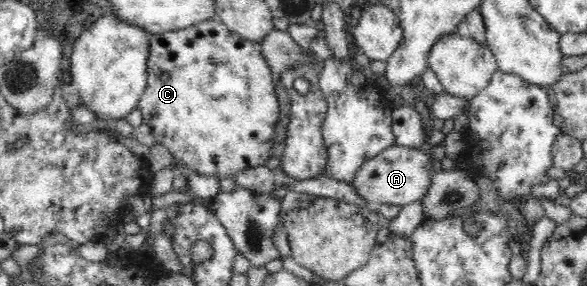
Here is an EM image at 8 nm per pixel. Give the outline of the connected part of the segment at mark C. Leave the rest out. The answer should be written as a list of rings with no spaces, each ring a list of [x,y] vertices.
[[[214,18],[198,22],[186,29],[150,34],[149,38],[150,53],[147,61],[147,86],[137,108],[140,109],[143,115],[143,123],[152,128],[155,141],[168,148],[170,154],[173,155],[175,160],[180,161],[180,164],[186,165],[190,170],[201,173],[201,175],[206,175],[207,177],[222,179],[223,176],[230,176],[232,178],[233,175],[236,175],[236,172],[244,172],[244,169],[248,171],[248,169],[254,169],[254,167],[262,167],[265,161],[270,159],[270,153],[274,149],[274,138],[276,138],[274,124],[278,121],[279,101],[275,94],[276,77],[274,77],[271,67],[263,56],[259,42],[250,41],[240,34],[230,31],[224,23]]]

